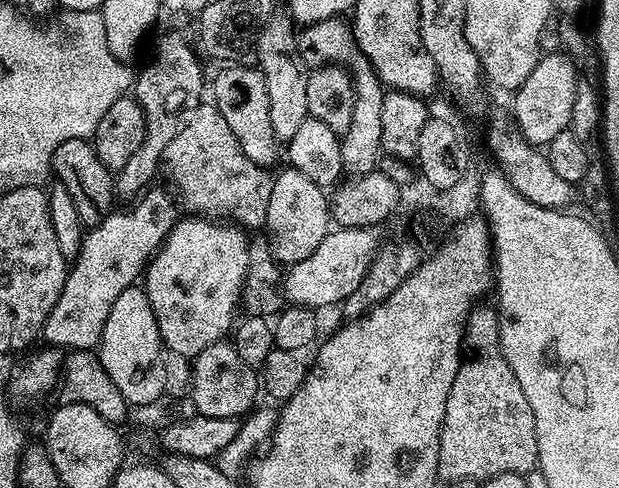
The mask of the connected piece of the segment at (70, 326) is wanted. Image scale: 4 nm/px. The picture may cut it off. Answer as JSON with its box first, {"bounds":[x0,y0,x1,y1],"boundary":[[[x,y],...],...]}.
{"bounds":[42,189,173,352],"boundary":[[[156,189],[145,190],[139,201],[129,205],[132,206],[129,210],[113,209],[111,214],[107,214],[97,226],[91,227],[85,233],[80,254],[71,263],[68,278],[64,282],[62,296],[58,300],[58,304],[54,304],[42,331],[43,341],[49,347],[60,347],[64,352],[92,350],[99,347],[102,328],[106,324],[106,316],[110,316],[110,308],[114,308],[114,300],[118,300],[118,295],[143,275],[152,255],[159,250],[173,228],[173,195]]]}

